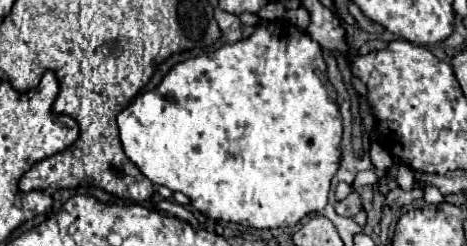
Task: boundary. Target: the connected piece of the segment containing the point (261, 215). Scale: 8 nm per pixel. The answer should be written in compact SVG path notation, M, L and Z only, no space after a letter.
M275 20L273 22L261 22L255 30L255 34L247 40L241 40L237 44L225 44L215 52L185 60L177 64L163 82L155 88L157 90L157 102L149 108L135 108L137 98L117 116L119 132L123 150L129 156L129 160L155 184L155 186L167 186L173 192L182 192L189 198L191 206L209 218L223 220L223 222L239 222L247 228L287 228L299 224L307 214L319 212L327 204L329 184L333 174L337 172L339 158L341 158L341 114L337 106L337 92L327 80L325 74L325 62L321 56L321 46L311 40L307 32L301 32L297 26L293 26L287 20Z

